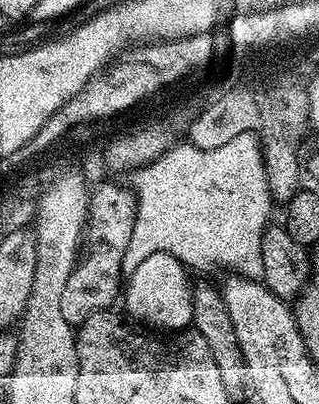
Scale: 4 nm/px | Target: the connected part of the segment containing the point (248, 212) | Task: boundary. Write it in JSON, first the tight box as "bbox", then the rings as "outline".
{"bbox":[122,143,274,273],"outline":[[[224,143],[226,149],[216,147],[214,150],[200,150],[192,144],[175,144],[167,149],[155,161],[133,172],[132,189],[135,194],[136,219],[132,235],[123,255],[122,270],[131,273],[148,259],[149,255],[170,253],[185,266],[192,262],[210,267],[218,267],[218,257],[226,253],[226,257],[234,257],[234,253],[242,253],[246,249],[246,241],[250,241],[250,225],[258,221],[258,213],[272,213],[274,202],[269,193],[267,181],[246,181],[242,173],[246,173],[246,165],[238,165],[238,157],[230,153],[230,145]]]}

